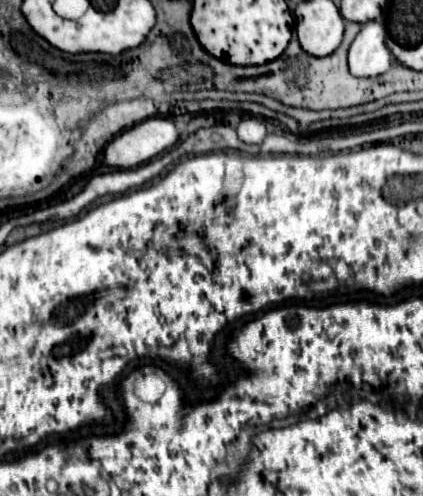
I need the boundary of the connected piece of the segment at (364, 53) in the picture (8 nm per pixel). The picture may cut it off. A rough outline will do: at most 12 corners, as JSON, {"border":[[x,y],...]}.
{"border":[[368,21],[348,49],[354,77],[376,77],[392,65],[386,29]]}

